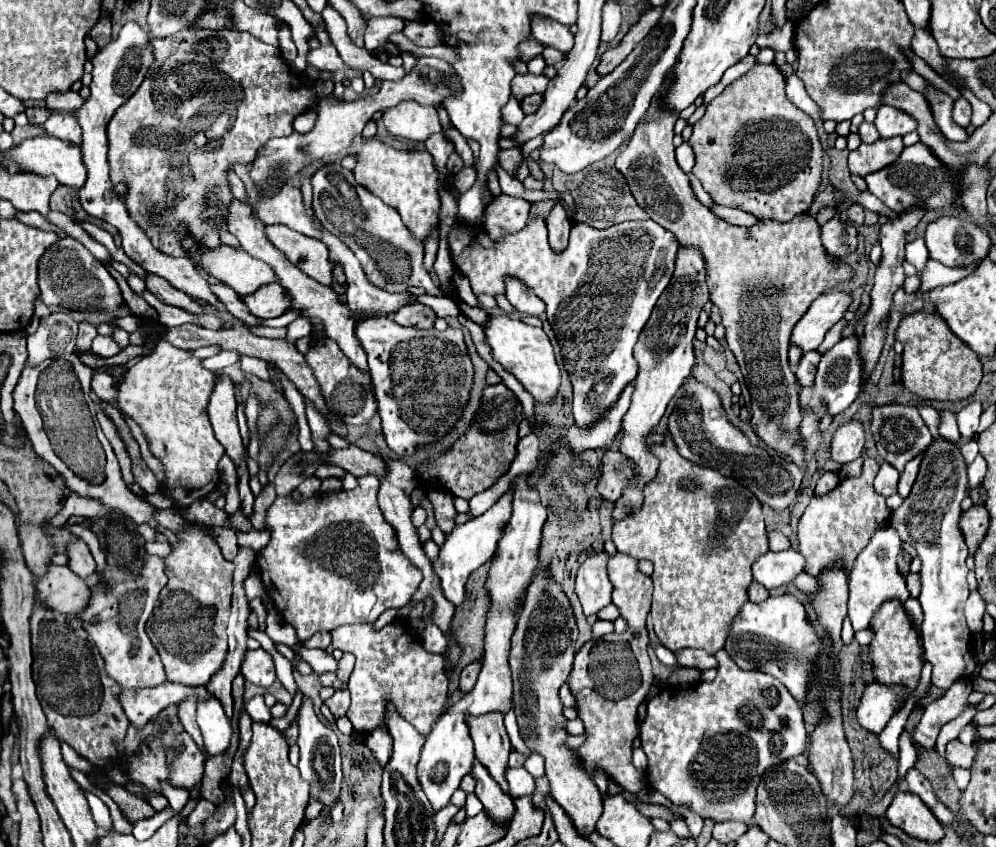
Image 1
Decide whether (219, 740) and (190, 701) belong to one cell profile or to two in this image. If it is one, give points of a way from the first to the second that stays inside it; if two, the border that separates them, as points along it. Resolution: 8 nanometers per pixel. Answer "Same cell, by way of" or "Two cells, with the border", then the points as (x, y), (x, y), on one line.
Two cells, with the border (198, 698), (196, 705), (196, 723), (199, 725), (200, 735), (203, 737), (203, 751)

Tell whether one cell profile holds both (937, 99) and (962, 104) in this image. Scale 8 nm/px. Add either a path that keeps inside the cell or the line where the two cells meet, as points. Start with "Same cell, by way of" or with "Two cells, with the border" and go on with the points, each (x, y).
Two cells, with the border (956, 101), (954, 103), (952, 117), (953, 120), (960, 127), (964, 128)

